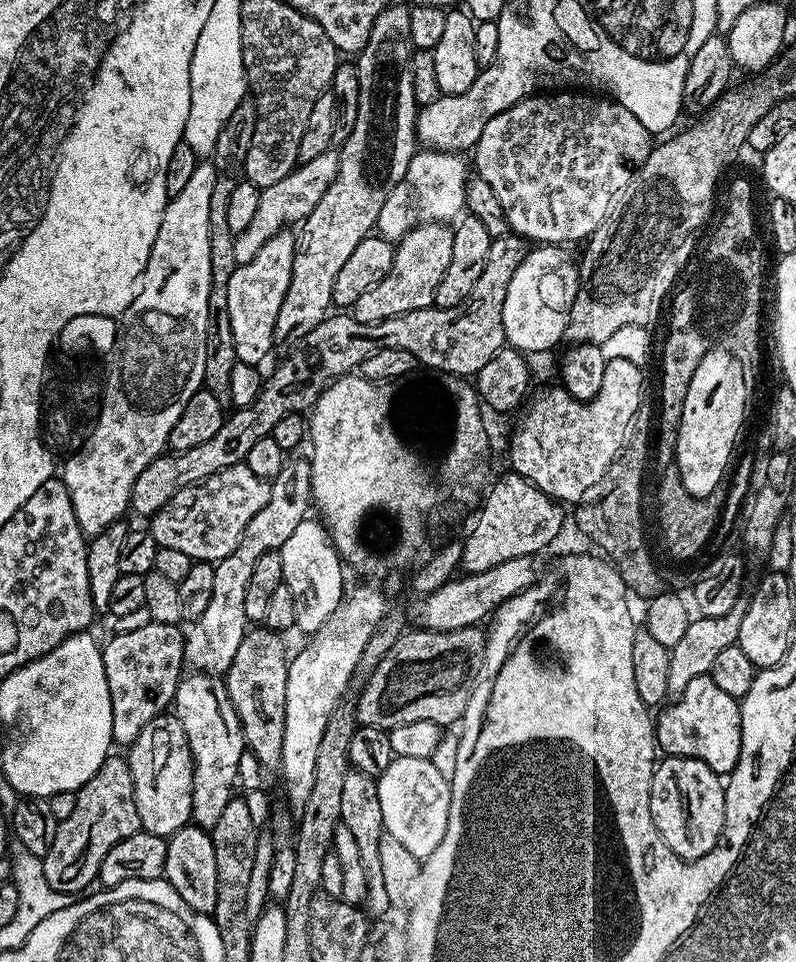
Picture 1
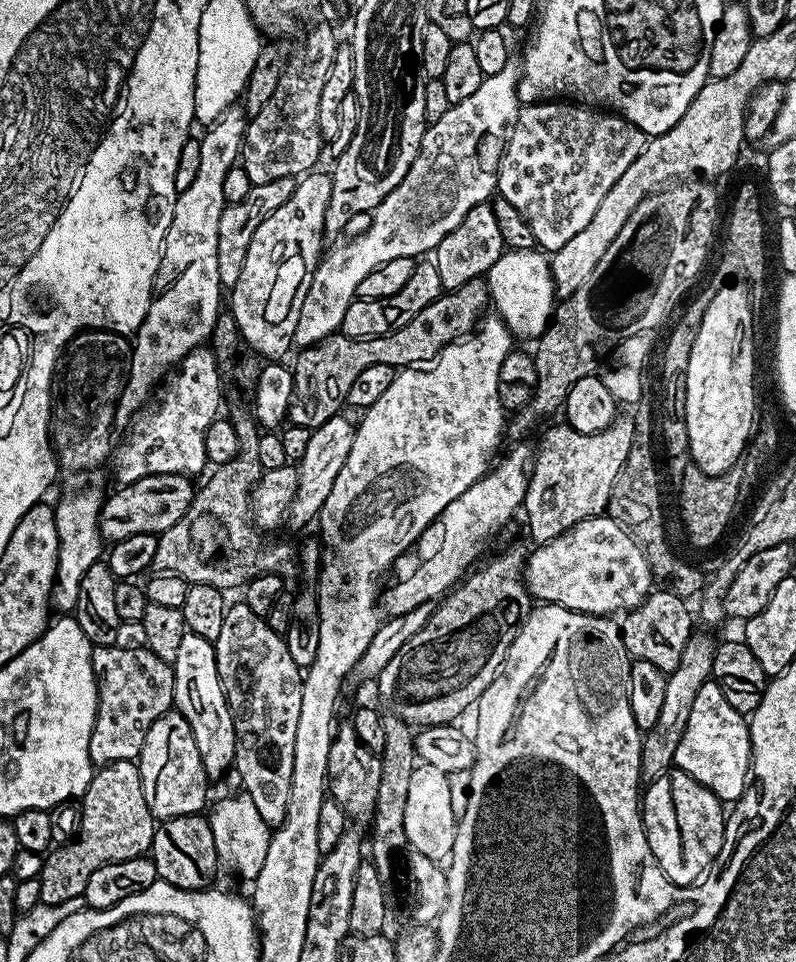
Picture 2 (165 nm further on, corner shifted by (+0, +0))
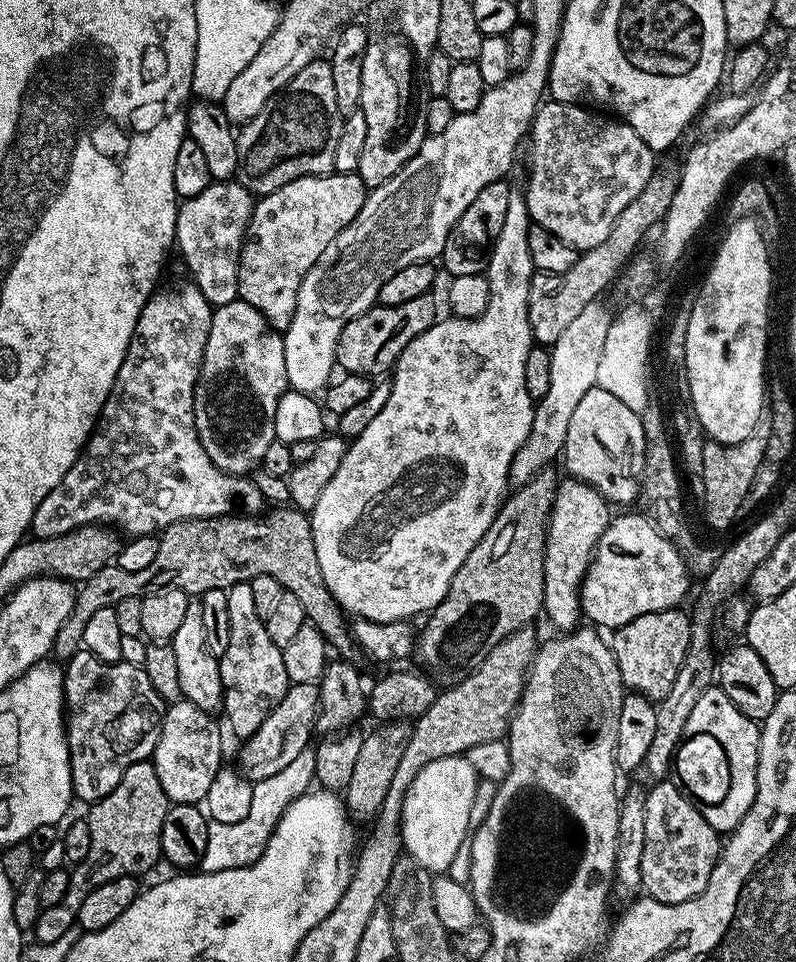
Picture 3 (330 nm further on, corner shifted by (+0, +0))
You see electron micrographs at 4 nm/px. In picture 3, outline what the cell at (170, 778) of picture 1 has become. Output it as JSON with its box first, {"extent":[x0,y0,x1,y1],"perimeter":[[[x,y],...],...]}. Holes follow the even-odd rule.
{"extent":[150,698,224,805],"perimeter":[[[183,698],[165,707],[156,751],[150,759],[156,765],[158,782],[162,782],[162,790],[166,790],[172,804],[199,805],[204,802],[213,785],[214,776],[222,767],[220,755],[224,748],[220,745],[220,728],[212,719],[213,713]]]}

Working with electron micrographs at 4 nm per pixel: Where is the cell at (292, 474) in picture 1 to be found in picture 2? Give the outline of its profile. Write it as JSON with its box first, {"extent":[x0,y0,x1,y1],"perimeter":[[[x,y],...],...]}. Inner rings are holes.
{"extent":[287,414,356,528],"perimeter":[[[338,414],[322,426],[312,429],[310,443],[306,446],[306,454],[298,462],[298,490],[294,494],[294,502],[288,508],[287,527],[304,528],[320,515],[330,490],[334,487],[334,478],[338,478],[338,470],[346,462],[350,454],[350,446],[354,446],[356,424],[348,421],[344,414]]]}

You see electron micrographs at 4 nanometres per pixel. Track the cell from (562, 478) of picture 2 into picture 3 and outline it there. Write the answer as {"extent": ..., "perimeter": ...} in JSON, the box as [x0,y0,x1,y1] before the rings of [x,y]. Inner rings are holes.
{"extent":[543,478,610,633],"perimeter":[[[564,478],[557,483],[556,497],[552,513],[548,515],[548,533],[545,534],[546,546],[544,547],[544,607],[543,615],[548,615],[548,620],[557,628],[557,633],[570,633],[581,623],[580,611],[580,587],[588,573],[588,567],[592,561],[600,535],[608,529],[610,519],[610,505],[604,499],[604,495],[594,490],[589,484],[583,484],[580,480]]]}

